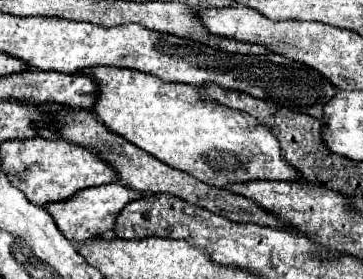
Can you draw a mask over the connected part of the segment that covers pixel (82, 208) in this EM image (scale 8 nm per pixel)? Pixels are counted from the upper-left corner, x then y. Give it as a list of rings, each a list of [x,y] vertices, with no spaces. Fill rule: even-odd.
[[[107,183],[107,185],[99,185],[99,187],[89,187],[85,191],[79,191],[77,195],[69,197],[67,201],[57,201],[57,203],[47,203],[45,209],[51,213],[51,217],[55,219],[57,227],[61,229],[61,233],[69,239],[69,241],[85,241],[89,237],[99,237],[107,231],[113,229],[117,215],[121,213],[121,209],[131,203],[141,199],[143,193],[129,189],[125,185],[119,183]]]

